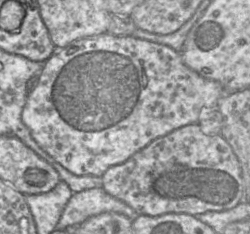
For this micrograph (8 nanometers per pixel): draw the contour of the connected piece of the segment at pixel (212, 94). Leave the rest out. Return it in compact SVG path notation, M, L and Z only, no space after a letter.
M106 32L75 40L63 49L56 49L55 47L54 54L44 63L38 84L32 91L28 92L21 119L37 144L65 169L78 176L92 175L101 177L108 168L127 161L153 140L165 136L180 127L197 123L201 114L207 109L218 106L219 101L225 94L224 88L219 83L206 79L190 69L184 63L181 54L171 47L135 38L132 35L115 36Z

